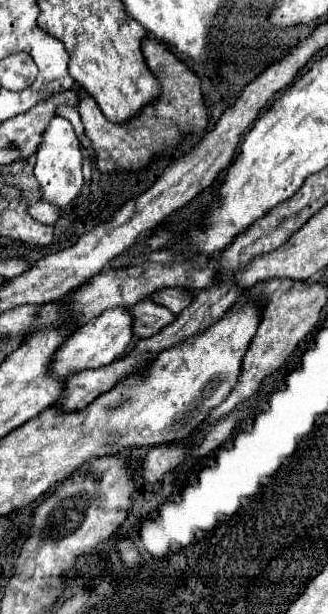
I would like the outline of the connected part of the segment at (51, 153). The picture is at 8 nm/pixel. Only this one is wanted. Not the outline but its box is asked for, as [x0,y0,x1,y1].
[35,117,83,207]

